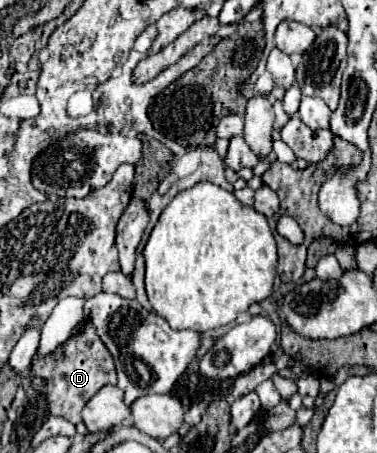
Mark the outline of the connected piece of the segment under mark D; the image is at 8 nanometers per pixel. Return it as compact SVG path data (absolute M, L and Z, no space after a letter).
M84 322L82 332L68 340L66 344L66 358L54 360L52 354L46 358L36 356L32 362L32 374L34 374L34 388L42 394L46 394L48 408L52 416L62 416L72 424L80 424L80 412L84 404L106 384L116 384L116 370L114 360L102 340L98 340L98 334L94 332L94 326L90 322Z

